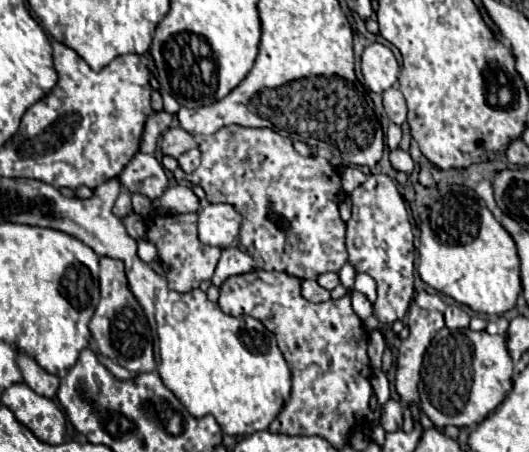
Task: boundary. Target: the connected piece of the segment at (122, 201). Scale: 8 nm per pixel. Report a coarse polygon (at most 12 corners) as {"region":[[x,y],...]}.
{"region":[[123,188],[113,213],[124,218],[131,212],[131,194]]}

